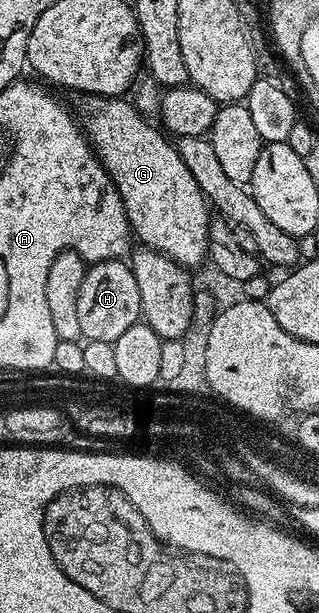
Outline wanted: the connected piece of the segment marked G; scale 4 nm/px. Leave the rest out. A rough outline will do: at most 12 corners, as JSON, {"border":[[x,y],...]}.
{"border":[[81,94],[82,130],[133,236],[205,262],[210,204],[127,98]]}

